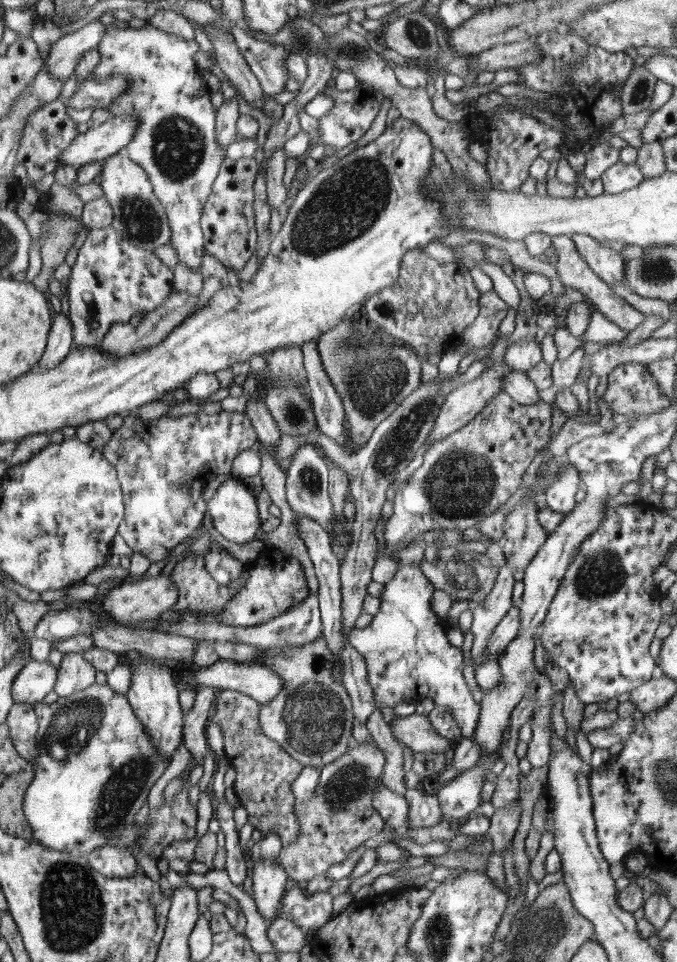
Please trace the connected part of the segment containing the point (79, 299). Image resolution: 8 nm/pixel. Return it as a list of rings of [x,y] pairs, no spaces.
[[[111,225],[89,230],[86,242],[78,250],[67,283],[69,318],[73,326],[74,347],[82,345],[98,347],[104,342],[113,324],[129,323],[134,317],[154,310],[174,289],[173,277],[173,270],[162,263],[155,253],[134,246]]]

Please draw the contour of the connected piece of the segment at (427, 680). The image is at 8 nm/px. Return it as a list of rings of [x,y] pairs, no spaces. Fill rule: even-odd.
[[[414,564],[397,568],[393,580],[384,584],[384,587],[380,609],[370,624],[364,628],[352,627],[347,634],[349,643],[365,658],[367,677],[378,702],[377,706],[394,710],[403,700],[416,703],[429,697],[436,705],[446,706],[450,710],[454,722],[460,727],[462,737],[472,737],[478,728],[480,706],[472,698],[462,675],[464,665],[461,647],[451,645],[446,638],[447,617],[440,617],[430,606],[430,599],[436,588]]]

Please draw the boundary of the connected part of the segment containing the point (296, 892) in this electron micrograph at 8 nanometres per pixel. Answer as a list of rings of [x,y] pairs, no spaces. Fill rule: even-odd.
[[[304,886],[286,891],[281,898],[281,914],[304,932],[318,929],[333,917],[334,897],[328,891],[307,894]]]

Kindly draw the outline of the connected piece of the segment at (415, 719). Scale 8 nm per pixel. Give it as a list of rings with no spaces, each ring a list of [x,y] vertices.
[[[412,714],[411,716],[394,716],[390,724],[393,735],[413,752],[448,753],[449,747],[455,747],[457,741],[440,736],[427,716]]]

